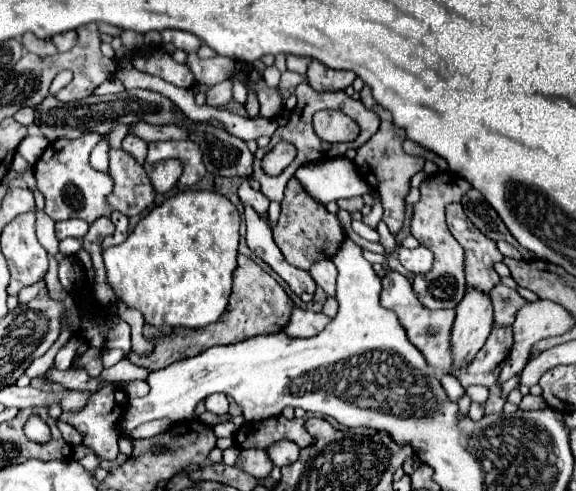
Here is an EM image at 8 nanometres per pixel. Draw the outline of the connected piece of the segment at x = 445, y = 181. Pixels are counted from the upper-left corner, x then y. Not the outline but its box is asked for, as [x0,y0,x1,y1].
[412,172,472,310]

